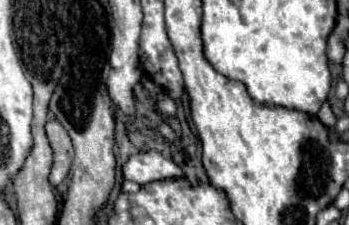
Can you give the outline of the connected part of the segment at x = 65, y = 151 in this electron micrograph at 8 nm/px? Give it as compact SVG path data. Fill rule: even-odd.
M53 118L47 122L45 132L47 132L47 140L53 148L53 168L49 174L49 182L53 186L59 186L69 176L71 158L73 158L73 144L71 144L71 138L67 136L65 128Z

